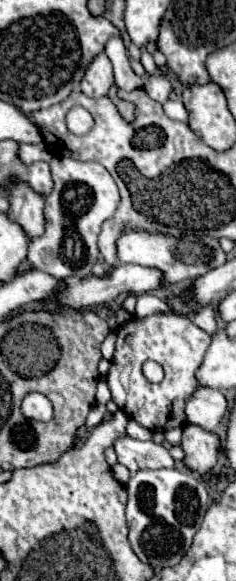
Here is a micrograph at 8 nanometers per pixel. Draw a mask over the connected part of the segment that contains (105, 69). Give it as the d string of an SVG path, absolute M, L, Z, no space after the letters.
M100 52L82 78L82 92L90 98L102 98L114 84L114 72L108 56Z

